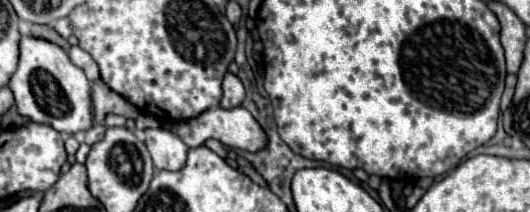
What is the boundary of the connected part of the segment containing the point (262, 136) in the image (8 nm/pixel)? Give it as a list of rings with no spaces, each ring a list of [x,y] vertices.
[[[243,106],[231,108],[231,110],[209,108],[207,112],[199,114],[195,120],[183,120],[183,122],[175,124],[175,130],[177,130],[177,136],[191,148],[201,146],[207,138],[215,138],[215,140],[223,142],[229,148],[239,148],[239,150],[247,150],[247,152],[259,152],[259,150],[267,148],[267,144],[269,144],[265,130],[251,116],[251,112],[245,110]]]

